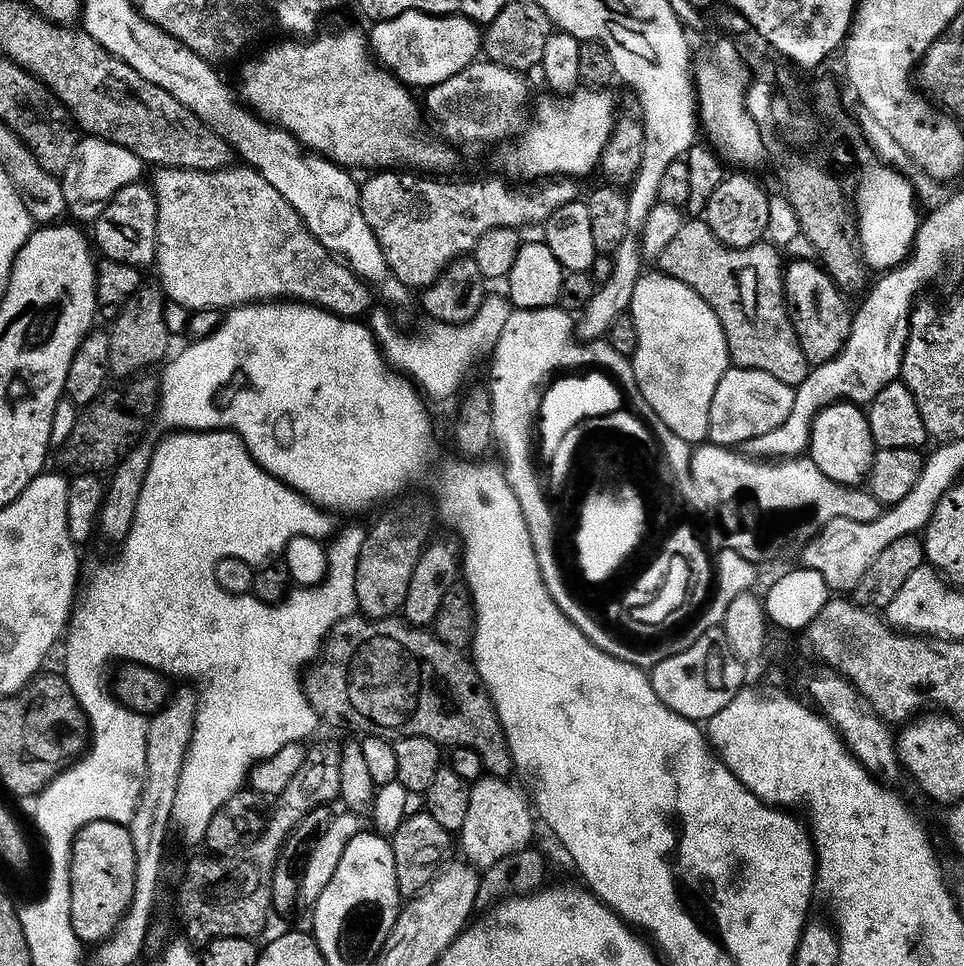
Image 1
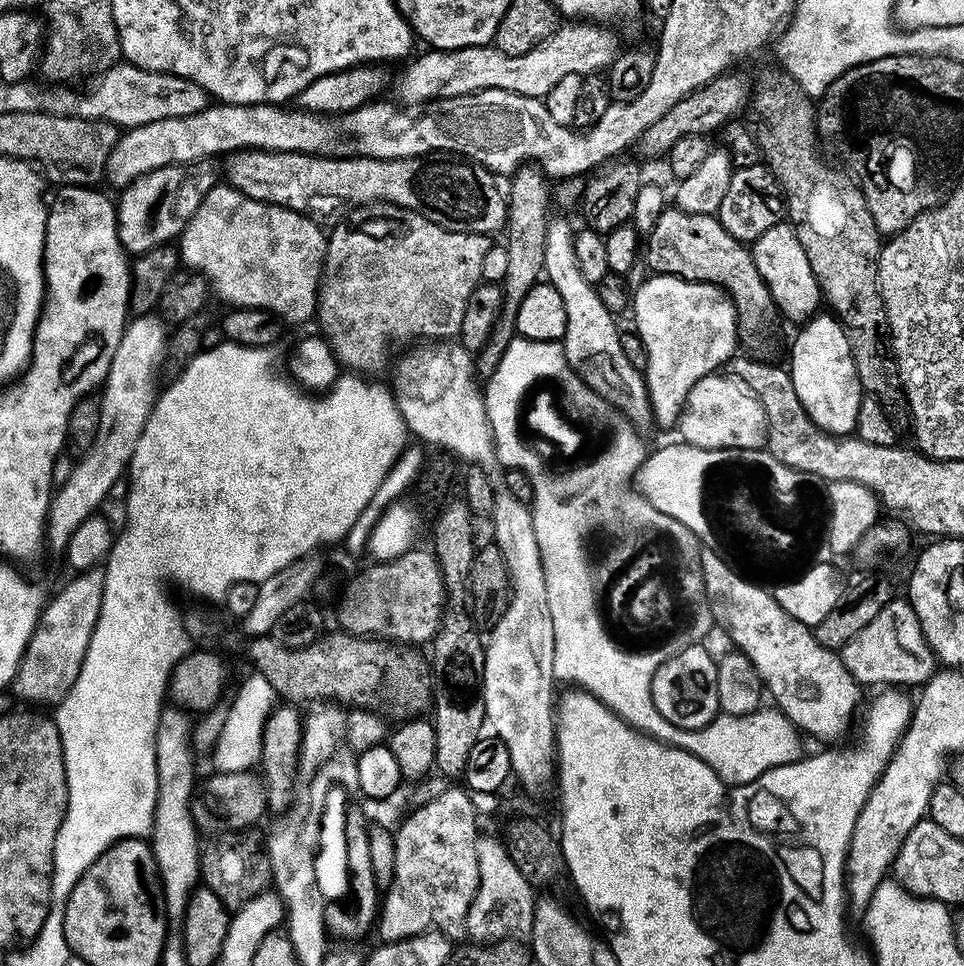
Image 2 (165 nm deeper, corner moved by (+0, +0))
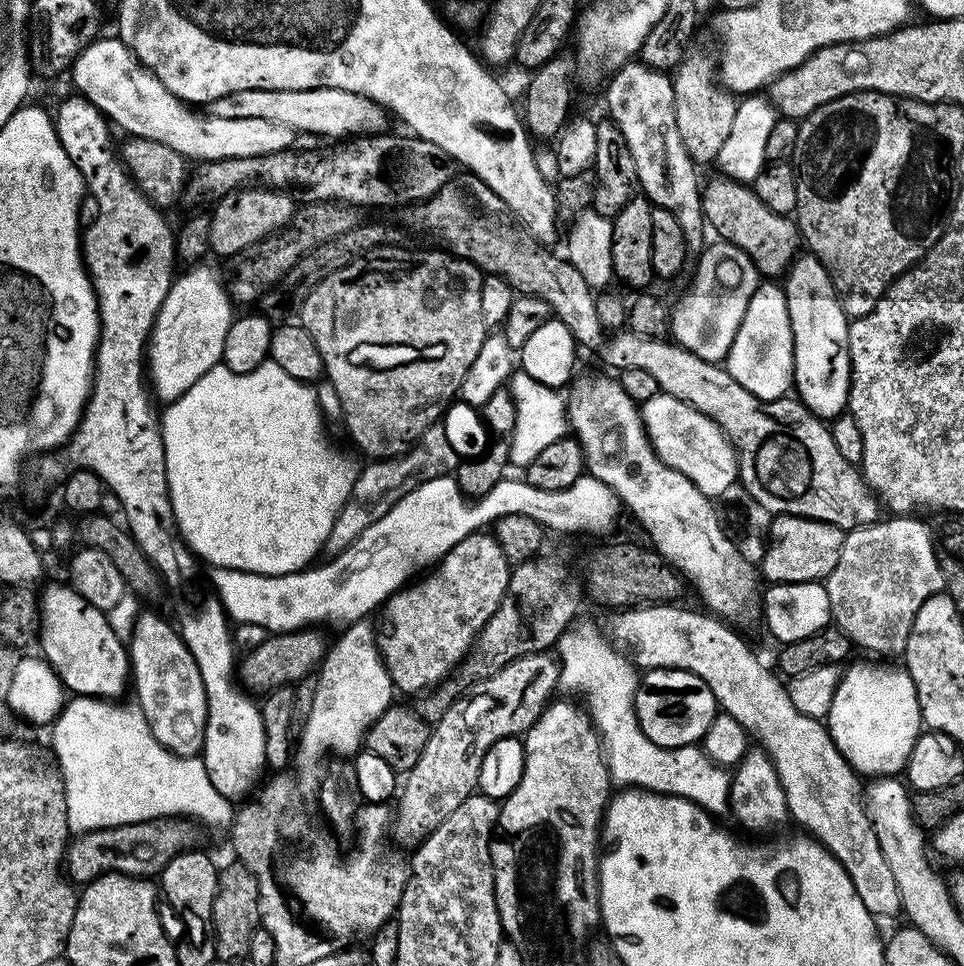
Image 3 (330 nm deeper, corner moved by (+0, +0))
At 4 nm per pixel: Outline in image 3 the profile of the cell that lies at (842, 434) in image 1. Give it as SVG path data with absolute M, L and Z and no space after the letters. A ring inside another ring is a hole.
M804 254L793 260L782 289L793 332L795 395L803 400L809 413L821 418L835 418L847 409L851 392L851 358L848 353L850 317L840 304L836 287L817 256Z

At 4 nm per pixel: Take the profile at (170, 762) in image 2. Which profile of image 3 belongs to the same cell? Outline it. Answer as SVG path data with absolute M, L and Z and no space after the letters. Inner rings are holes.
M141 611L136 617L130 637L130 680L134 688L136 684L134 700L161 746L176 756L199 757L208 717L206 690L194 654L184 645L179 631L169 624L156 612Z

